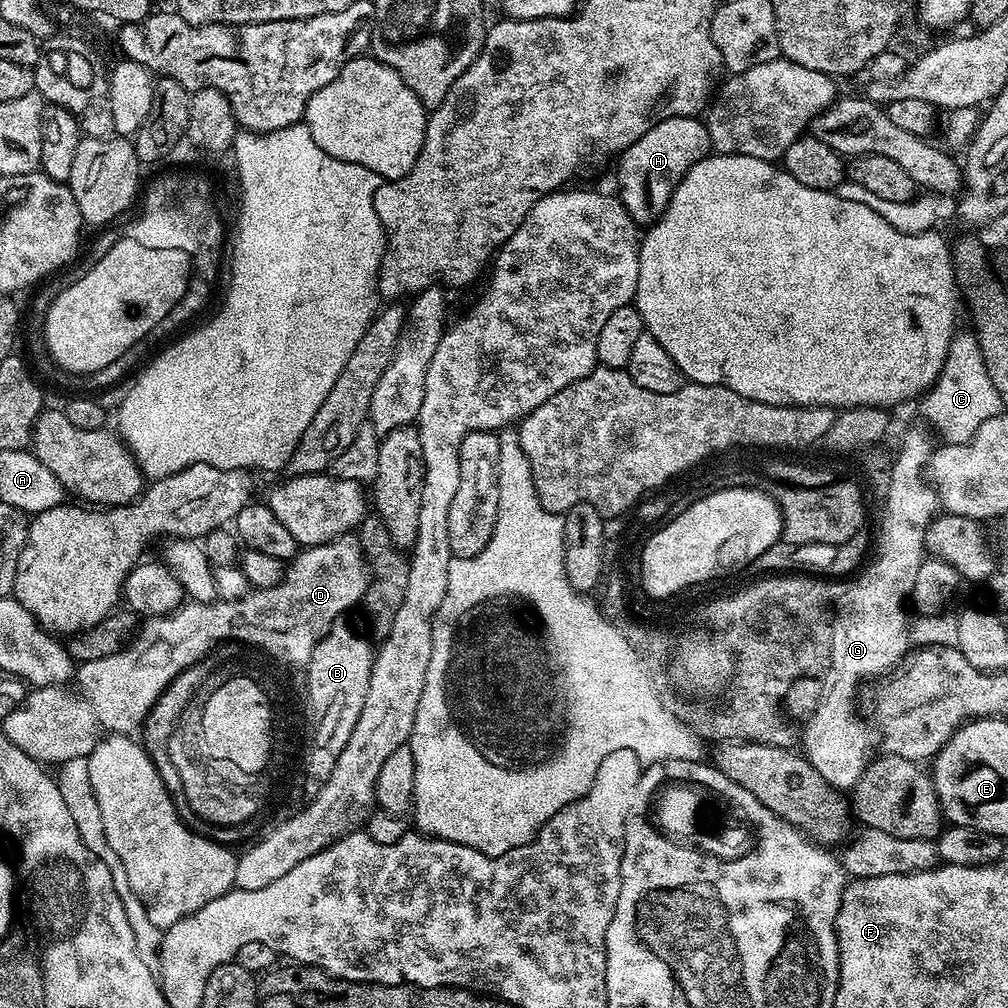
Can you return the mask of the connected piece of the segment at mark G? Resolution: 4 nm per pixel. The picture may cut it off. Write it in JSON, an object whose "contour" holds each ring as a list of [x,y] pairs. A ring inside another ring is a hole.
{"contour":[[[912,428],[905,434],[900,449],[894,452],[889,493],[878,516],[880,533],[874,536],[876,557],[841,596],[839,593],[834,608],[830,683],[816,711],[802,724],[802,755],[833,790],[852,790],[870,761],[870,724],[868,720],[860,720],[856,713],[856,691],[860,683],[888,676],[910,651],[909,596],[918,568],[926,559],[924,532],[938,515],[936,489],[926,479],[928,459],[933,451],[934,443],[922,429]]]}

